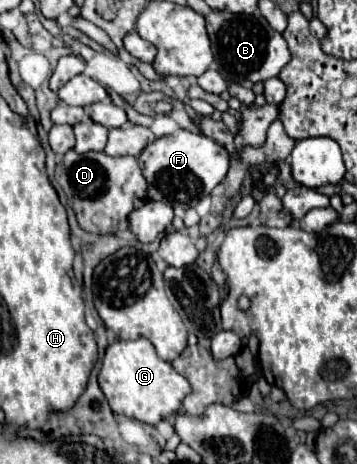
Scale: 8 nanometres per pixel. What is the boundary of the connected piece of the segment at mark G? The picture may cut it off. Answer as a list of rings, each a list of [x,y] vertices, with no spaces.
[[[139,337],[135,341],[117,339],[105,351],[103,365],[99,371],[99,387],[105,393],[113,413],[139,419],[143,423],[155,425],[157,421],[169,417],[181,407],[183,397],[191,391],[189,381],[179,375],[171,363],[163,361],[149,339]]]

